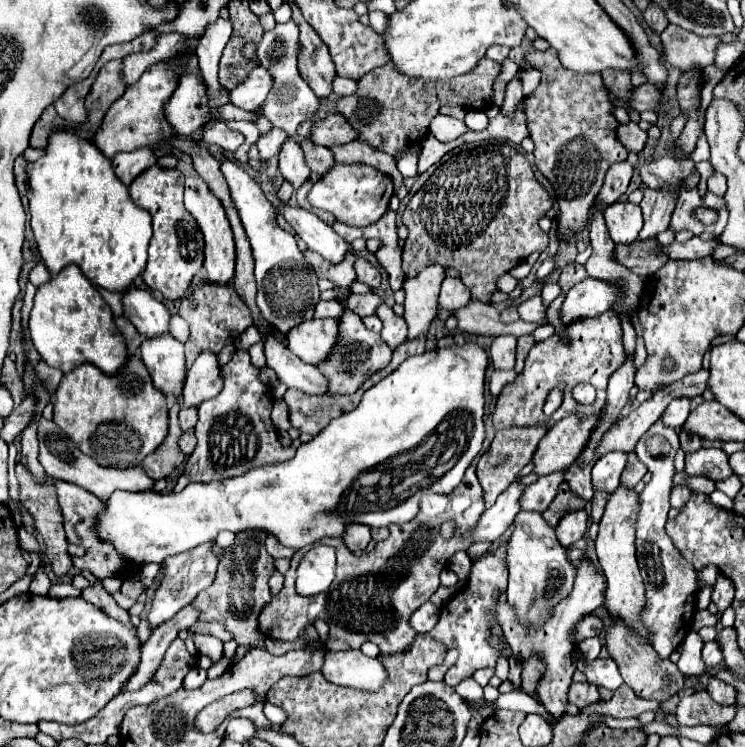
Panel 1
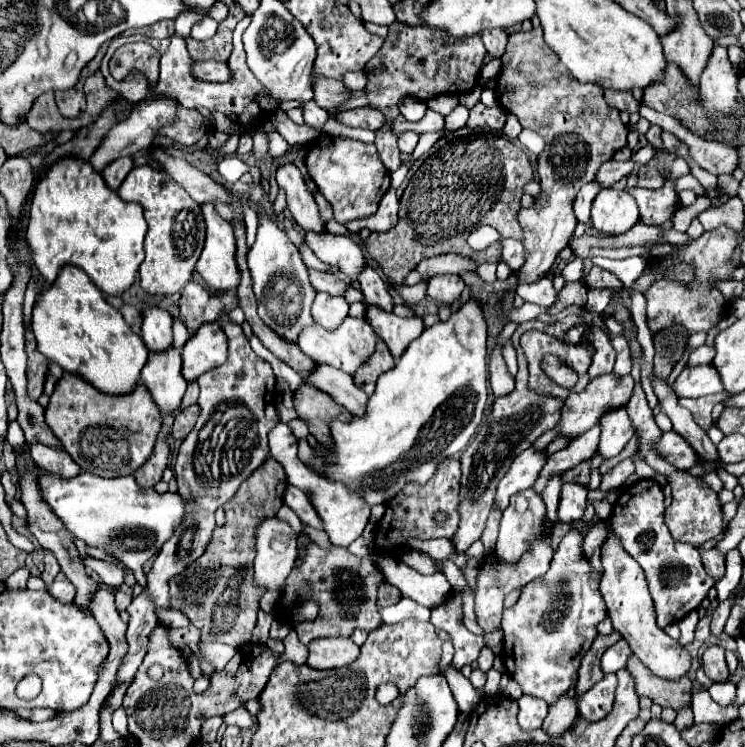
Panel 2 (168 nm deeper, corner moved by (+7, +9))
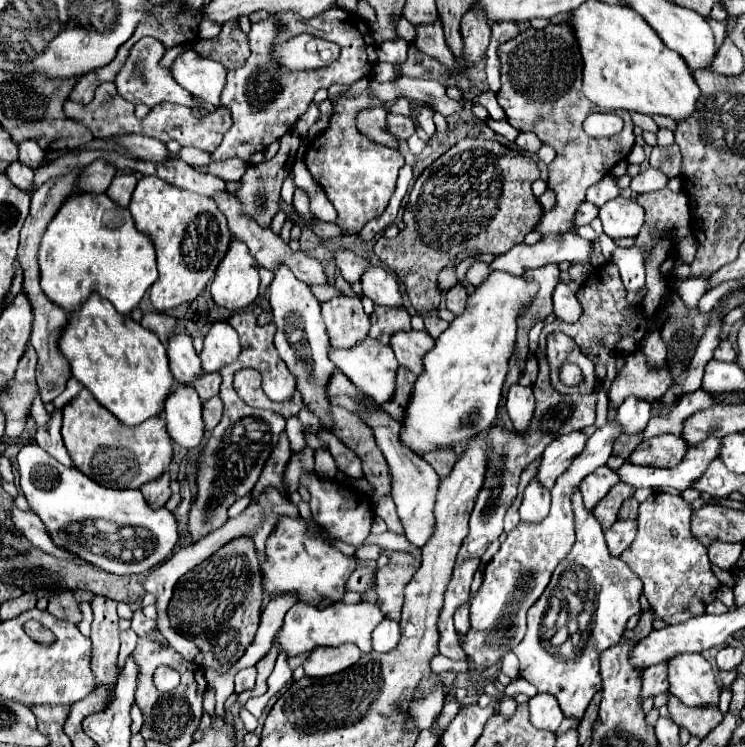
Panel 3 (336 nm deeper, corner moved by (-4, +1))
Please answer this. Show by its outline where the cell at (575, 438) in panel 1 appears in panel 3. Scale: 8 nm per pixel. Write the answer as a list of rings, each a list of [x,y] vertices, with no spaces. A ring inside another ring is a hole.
[[[636,351],[626,357],[624,369],[616,375],[608,391],[608,407],[616,409],[628,397],[640,397],[648,403],[662,397],[668,391],[668,369],[650,369],[646,365],[644,353]]]

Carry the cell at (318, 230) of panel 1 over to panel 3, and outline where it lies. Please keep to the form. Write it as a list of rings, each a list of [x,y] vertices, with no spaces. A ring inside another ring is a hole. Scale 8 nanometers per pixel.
[[[370,265],[362,273],[362,291],[366,297],[370,297],[376,305],[402,305],[402,297],[398,291],[398,281],[382,267]]]

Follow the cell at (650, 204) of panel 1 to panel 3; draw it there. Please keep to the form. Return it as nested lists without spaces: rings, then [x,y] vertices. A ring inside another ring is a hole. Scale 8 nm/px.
[[[706,17],[706,21],[708,21],[710,29],[714,31],[714,39],[716,39],[716,49],[720,49],[722,41],[724,41],[724,37],[726,37],[726,27],[724,27],[724,23],[722,23],[722,21],[716,21],[716,19],[712,19],[712,17]]]

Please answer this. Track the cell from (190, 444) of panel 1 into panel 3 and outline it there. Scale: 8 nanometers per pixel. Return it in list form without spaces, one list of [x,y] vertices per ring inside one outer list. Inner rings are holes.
[[[212,397],[210,401],[204,403],[204,409],[202,409],[204,433],[206,433],[206,435],[220,423],[220,417],[222,417],[222,401],[220,401],[218,397]]]

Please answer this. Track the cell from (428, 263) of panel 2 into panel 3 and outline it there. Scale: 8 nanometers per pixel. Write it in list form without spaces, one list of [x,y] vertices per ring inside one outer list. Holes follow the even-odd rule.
[[[546,235],[534,245],[520,243],[502,255],[496,255],[490,263],[490,269],[522,275],[526,269],[542,267],[546,263],[588,263],[590,253],[592,243],[580,235]]]

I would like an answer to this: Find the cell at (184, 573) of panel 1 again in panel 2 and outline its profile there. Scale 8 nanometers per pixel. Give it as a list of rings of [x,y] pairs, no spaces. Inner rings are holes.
[[[227,313],[221,315],[219,323],[229,339],[229,357],[221,367],[205,371],[205,375],[197,379],[201,387],[201,395],[197,401],[201,407],[201,415],[193,431],[181,443],[175,461],[179,495],[183,499],[193,499],[193,505],[189,505],[185,519],[181,519],[173,537],[165,541],[165,547],[161,547],[161,553],[155,557],[153,567],[147,573],[149,587],[139,597],[135,597],[127,607],[129,649],[125,653],[125,659],[121,661],[121,667],[117,671],[117,683],[113,689],[135,677],[135,671],[141,665],[147,651],[147,637],[153,631],[153,627],[159,625],[155,617],[155,607],[169,607],[169,583],[167,583],[169,577],[181,573],[191,561],[203,555],[205,545],[209,543],[211,533],[215,529],[215,517],[213,517],[215,509],[221,503],[229,501],[239,489],[239,485],[269,457],[267,433],[279,423],[277,407],[273,407],[275,375],[271,365],[253,353],[241,325],[233,323]],[[241,371],[245,375],[237,377]]]

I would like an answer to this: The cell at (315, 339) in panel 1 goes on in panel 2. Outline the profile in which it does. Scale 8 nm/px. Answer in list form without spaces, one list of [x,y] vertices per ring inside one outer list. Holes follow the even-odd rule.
[[[347,317],[335,331],[327,331],[327,329],[319,327],[317,323],[313,323],[311,327],[301,331],[297,345],[301,347],[301,351],[305,355],[315,359],[317,363],[325,363],[325,365],[337,367],[337,369],[353,375],[353,371],[357,371],[357,367],[361,367],[361,363],[365,363],[365,359],[369,359],[369,355],[373,355],[375,343],[377,343],[377,335],[367,319]]]

